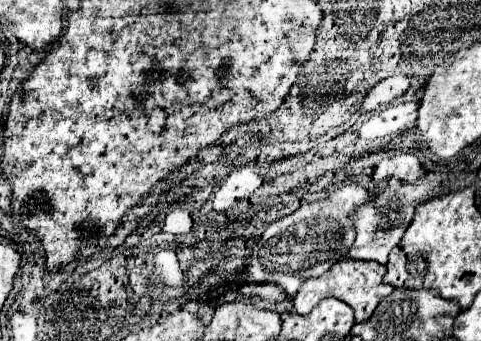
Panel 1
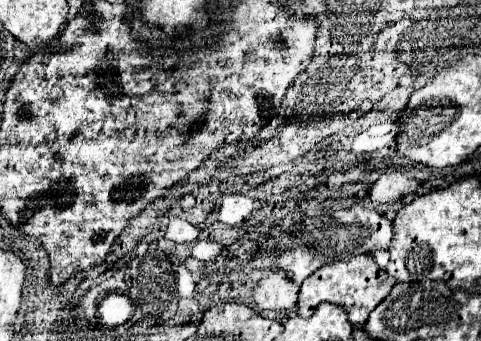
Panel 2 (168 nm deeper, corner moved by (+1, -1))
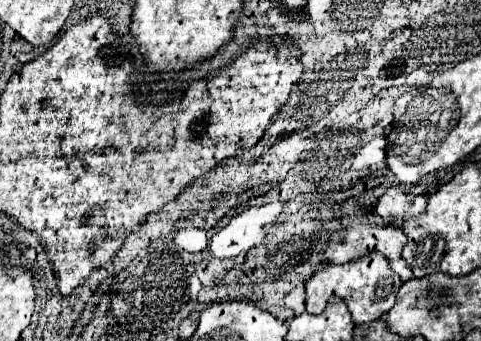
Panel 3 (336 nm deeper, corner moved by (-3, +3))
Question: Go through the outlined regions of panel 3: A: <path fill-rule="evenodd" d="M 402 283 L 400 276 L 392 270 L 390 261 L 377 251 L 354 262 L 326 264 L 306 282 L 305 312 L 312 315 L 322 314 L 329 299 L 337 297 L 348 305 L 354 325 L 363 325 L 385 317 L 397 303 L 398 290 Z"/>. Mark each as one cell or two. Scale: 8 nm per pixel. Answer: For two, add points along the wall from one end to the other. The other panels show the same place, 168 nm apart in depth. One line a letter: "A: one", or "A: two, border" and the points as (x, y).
A: one

